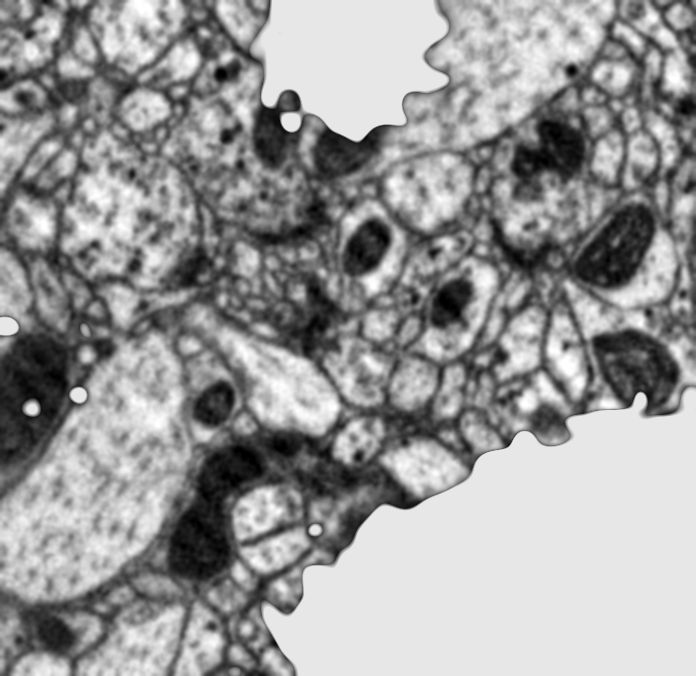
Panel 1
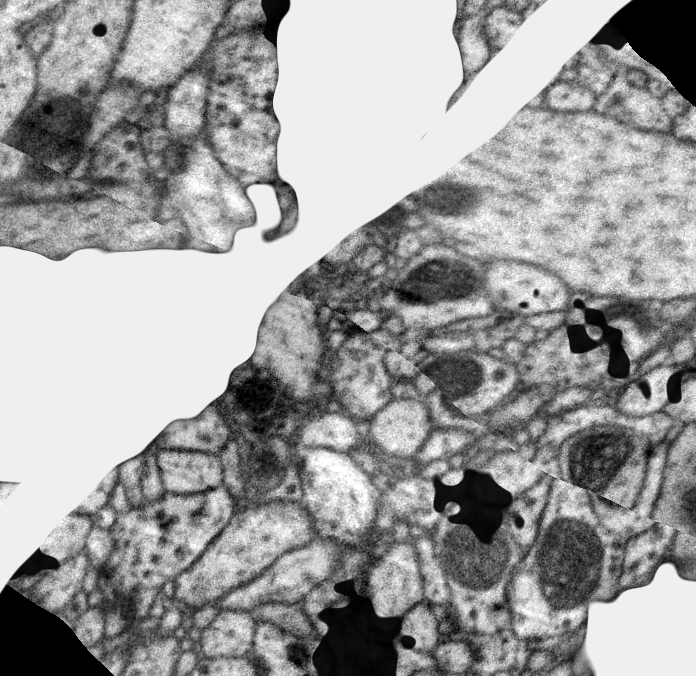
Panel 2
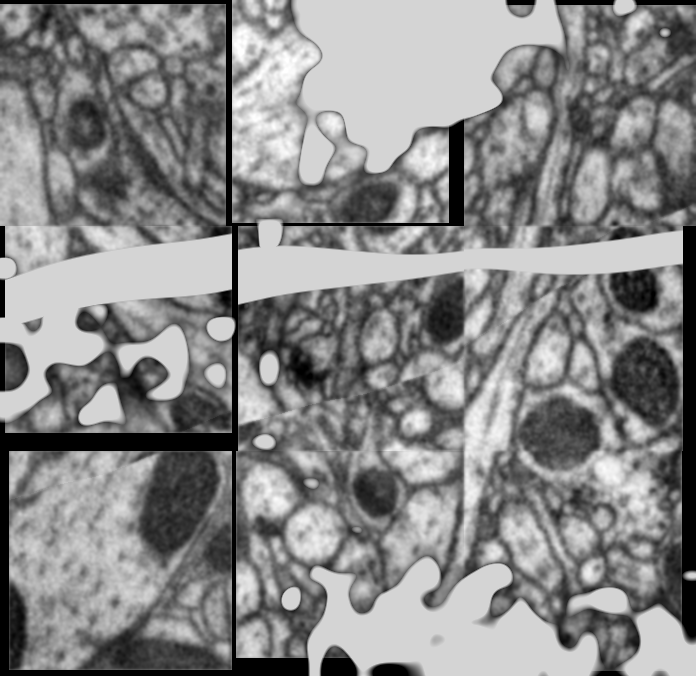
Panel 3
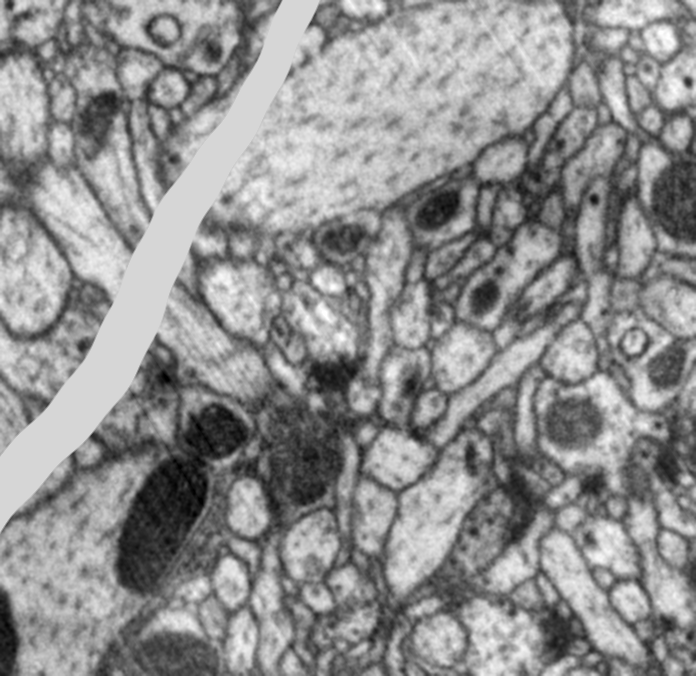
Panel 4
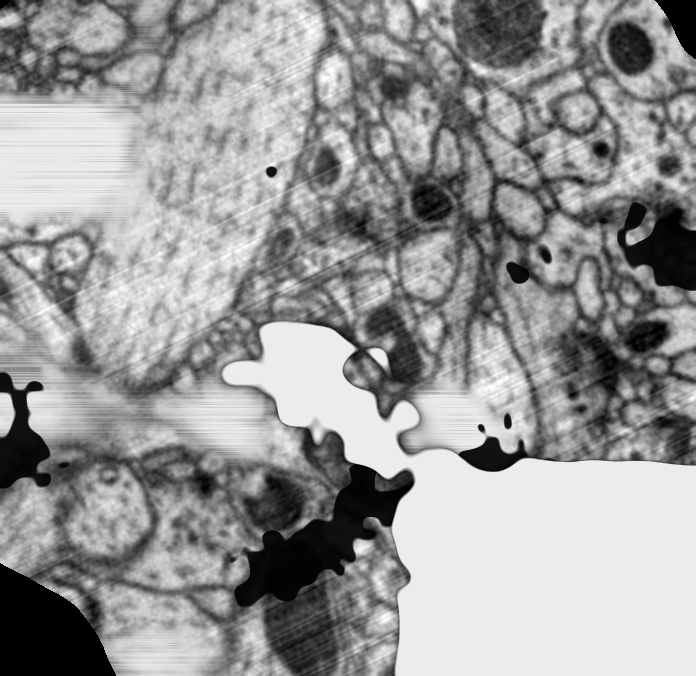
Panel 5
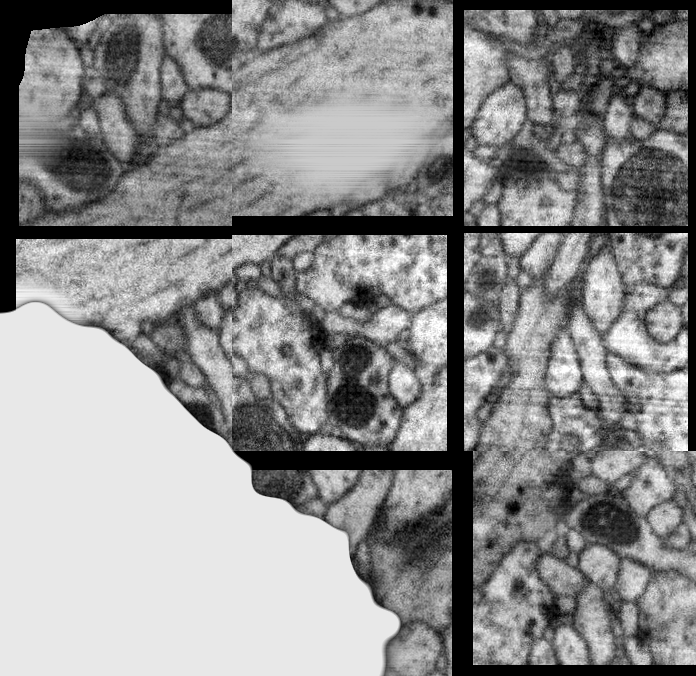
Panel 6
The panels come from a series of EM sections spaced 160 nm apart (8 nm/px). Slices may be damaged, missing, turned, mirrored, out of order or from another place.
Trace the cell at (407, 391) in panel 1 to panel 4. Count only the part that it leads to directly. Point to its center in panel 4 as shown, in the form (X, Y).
(460, 357)

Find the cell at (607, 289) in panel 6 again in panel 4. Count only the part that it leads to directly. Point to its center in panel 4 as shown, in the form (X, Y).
(637, 240)

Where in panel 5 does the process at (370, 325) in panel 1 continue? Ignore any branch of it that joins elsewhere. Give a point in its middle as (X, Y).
(372, 290)

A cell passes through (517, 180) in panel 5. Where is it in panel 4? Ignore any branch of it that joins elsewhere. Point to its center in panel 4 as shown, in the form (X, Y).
(599, 313)

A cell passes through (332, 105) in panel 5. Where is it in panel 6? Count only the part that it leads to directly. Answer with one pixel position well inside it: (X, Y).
(504, 113)

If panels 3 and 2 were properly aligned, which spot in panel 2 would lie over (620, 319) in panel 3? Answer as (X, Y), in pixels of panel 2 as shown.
(588, 504)

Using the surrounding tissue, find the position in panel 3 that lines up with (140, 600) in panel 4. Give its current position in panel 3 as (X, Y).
(153, 601)

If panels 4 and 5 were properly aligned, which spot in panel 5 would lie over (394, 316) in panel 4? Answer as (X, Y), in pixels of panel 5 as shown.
(352, 294)

